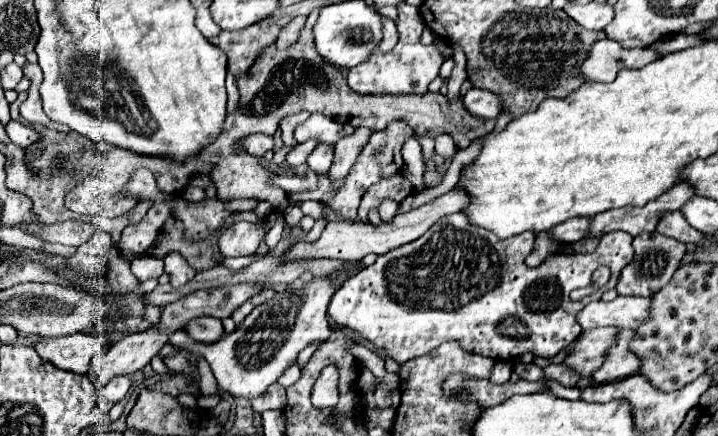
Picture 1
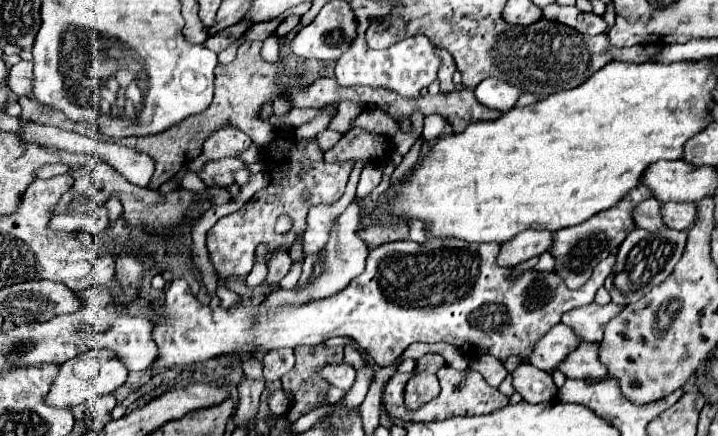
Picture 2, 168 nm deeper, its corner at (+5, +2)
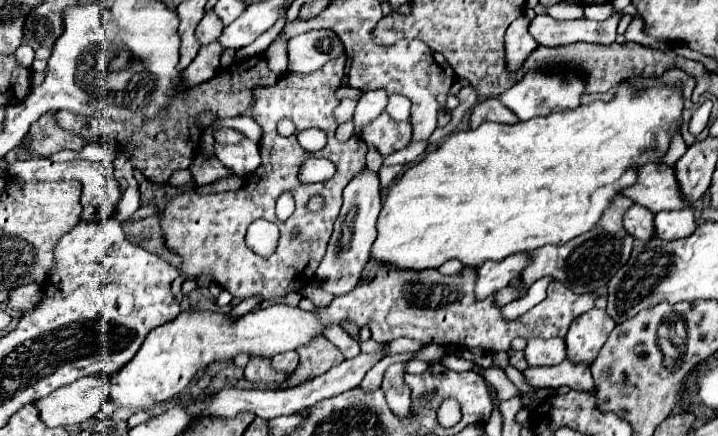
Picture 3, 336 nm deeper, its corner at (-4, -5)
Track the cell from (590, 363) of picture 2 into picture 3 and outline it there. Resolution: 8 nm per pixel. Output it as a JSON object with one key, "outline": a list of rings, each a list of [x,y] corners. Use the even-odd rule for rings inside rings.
{"outline":[[[564,361],[552,367],[530,367],[524,371],[526,381],[536,389],[544,387],[570,387],[576,391],[594,391],[594,379],[588,363]]]}

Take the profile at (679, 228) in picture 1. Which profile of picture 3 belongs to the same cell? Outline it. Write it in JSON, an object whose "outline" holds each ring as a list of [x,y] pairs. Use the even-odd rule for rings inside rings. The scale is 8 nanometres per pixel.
{"outline":[[[632,205],[630,211],[626,211],[624,227],[630,235],[634,235],[640,241],[650,241],[654,237],[654,213],[650,209],[644,209],[642,205]]]}

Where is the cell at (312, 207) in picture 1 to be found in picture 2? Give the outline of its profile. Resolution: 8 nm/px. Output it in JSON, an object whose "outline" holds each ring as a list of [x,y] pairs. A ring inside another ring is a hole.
{"outline":[[[357,162],[354,165],[353,172],[349,176],[349,182],[347,182],[347,190],[345,190],[341,200],[337,200],[331,206],[313,206],[309,210],[309,224],[307,224],[307,229],[303,235],[305,256],[319,254],[321,248],[327,244],[329,228],[339,218],[339,214],[355,200],[355,190],[357,190],[357,182],[359,182],[359,174],[361,174],[363,166],[363,162]]]}

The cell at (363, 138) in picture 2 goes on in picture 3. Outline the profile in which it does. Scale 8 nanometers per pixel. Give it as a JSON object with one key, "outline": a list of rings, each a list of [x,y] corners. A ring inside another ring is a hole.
{"outline":[[[382,113],[368,127],[362,129],[362,141],[374,145],[374,149],[384,157],[410,143],[410,121],[398,123],[390,119],[388,113]]]}

